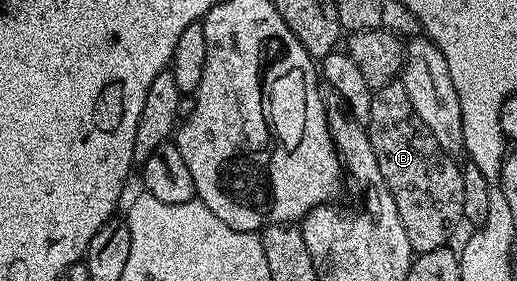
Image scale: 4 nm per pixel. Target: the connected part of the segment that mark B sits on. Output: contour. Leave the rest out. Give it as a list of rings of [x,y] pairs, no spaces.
[[[401,81],[384,85],[372,97],[372,113],[368,124],[370,144],[376,153],[376,161],[380,165],[380,177],[384,177],[387,189],[392,193],[392,201],[396,201],[396,213],[400,213],[400,221],[404,225],[404,233],[408,233],[408,245],[415,256],[432,253],[432,249],[440,249],[451,241],[450,234],[463,222],[464,209],[464,177],[461,166],[453,163],[451,156],[428,133],[428,125],[416,117],[416,109],[412,109],[412,101],[408,101],[408,93]]]

